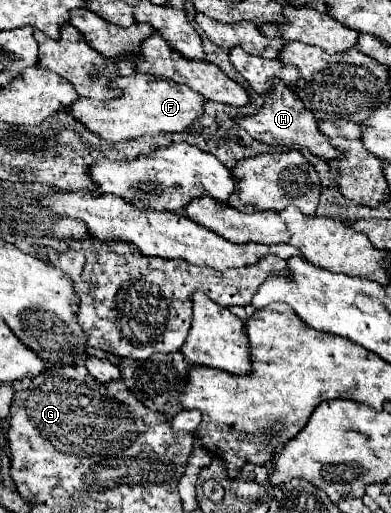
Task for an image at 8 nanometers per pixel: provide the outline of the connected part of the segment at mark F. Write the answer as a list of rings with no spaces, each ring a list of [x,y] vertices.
[[[135,71],[129,77],[119,77],[119,81],[115,81],[115,89],[123,91],[119,99],[95,101],[79,97],[79,101],[75,101],[75,105],[71,105],[67,111],[71,111],[71,115],[83,125],[91,127],[93,133],[99,133],[103,139],[113,143],[155,133],[181,133],[189,129],[195,119],[203,117],[205,97],[171,79],[159,79],[155,75],[143,75]]]

